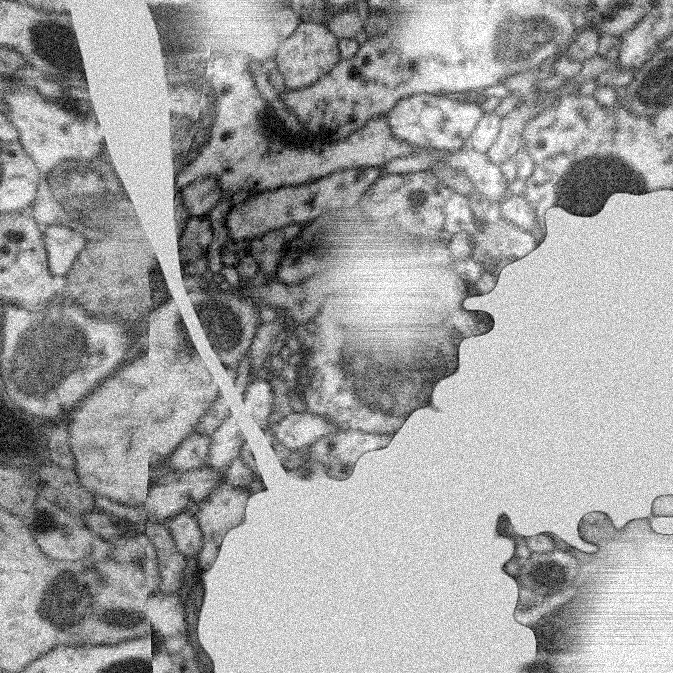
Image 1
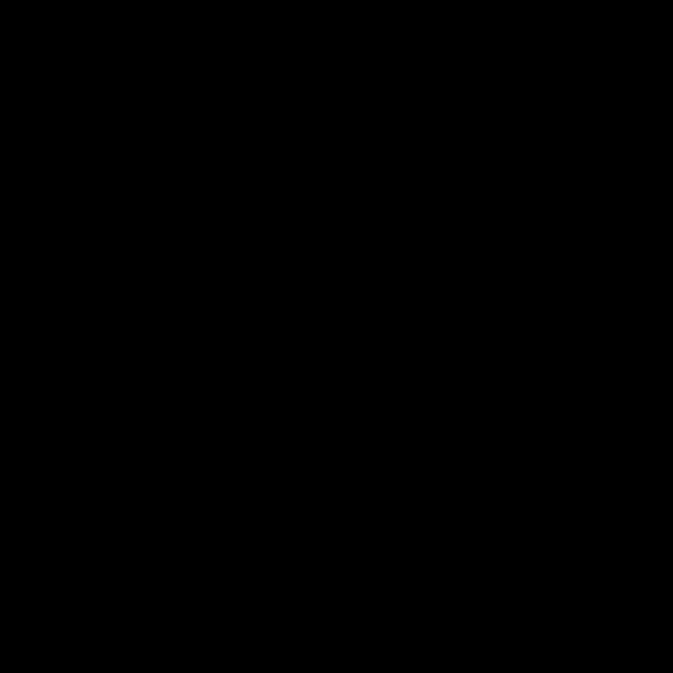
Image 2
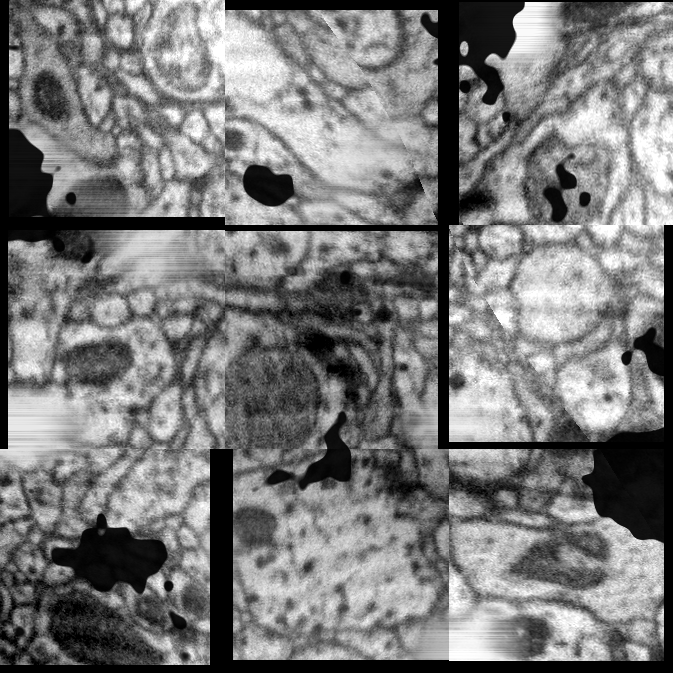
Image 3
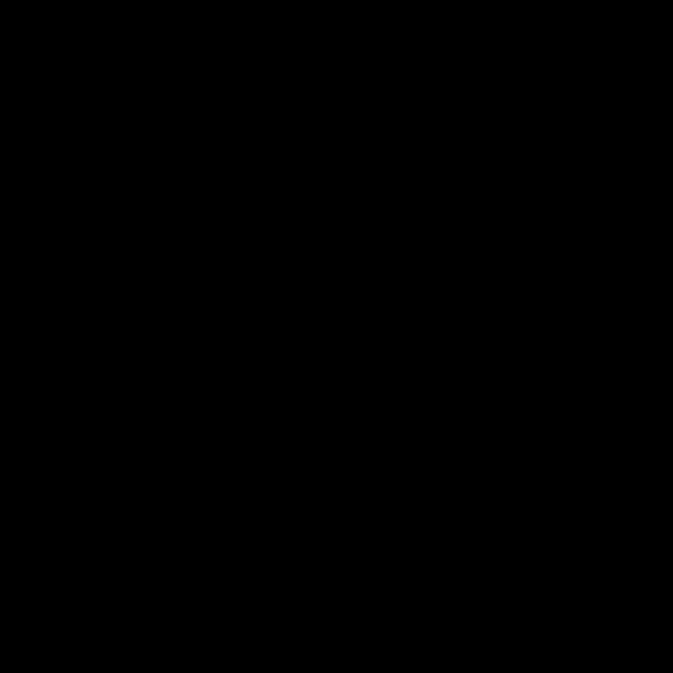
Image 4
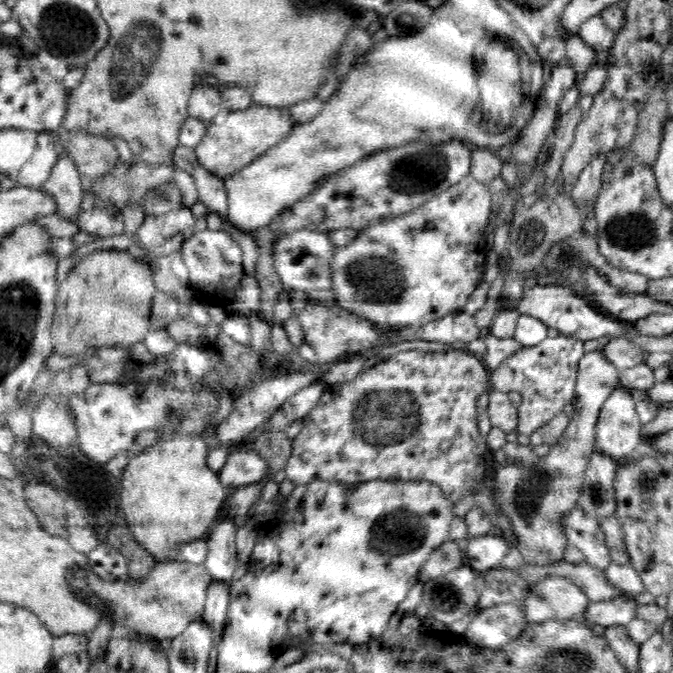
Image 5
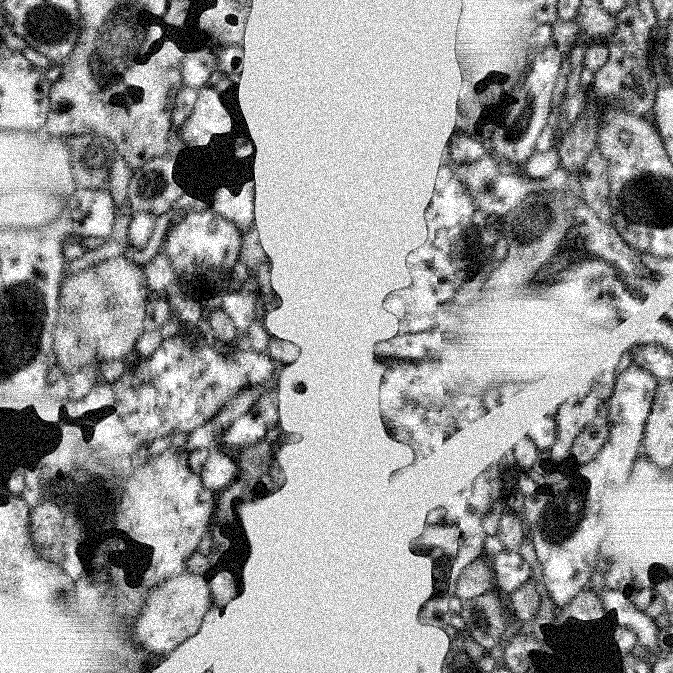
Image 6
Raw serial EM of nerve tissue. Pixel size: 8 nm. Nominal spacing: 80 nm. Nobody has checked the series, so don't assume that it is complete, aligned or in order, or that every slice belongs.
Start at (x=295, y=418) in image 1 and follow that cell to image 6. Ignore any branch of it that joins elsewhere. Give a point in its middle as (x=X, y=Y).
(x=219, y=471)

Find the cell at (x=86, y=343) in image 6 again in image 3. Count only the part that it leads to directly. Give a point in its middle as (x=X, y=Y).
(x=560, y=298)

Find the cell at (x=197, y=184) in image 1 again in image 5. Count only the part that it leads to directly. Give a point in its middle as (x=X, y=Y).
(x=155, y=230)

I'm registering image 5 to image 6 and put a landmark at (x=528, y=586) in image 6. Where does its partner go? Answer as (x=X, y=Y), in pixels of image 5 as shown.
(x=502, y=569)

